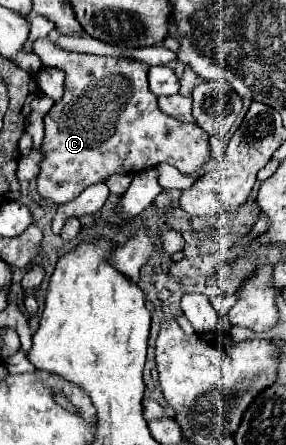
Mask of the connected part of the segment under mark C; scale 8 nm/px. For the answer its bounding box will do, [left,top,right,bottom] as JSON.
[32,36,210,204]

